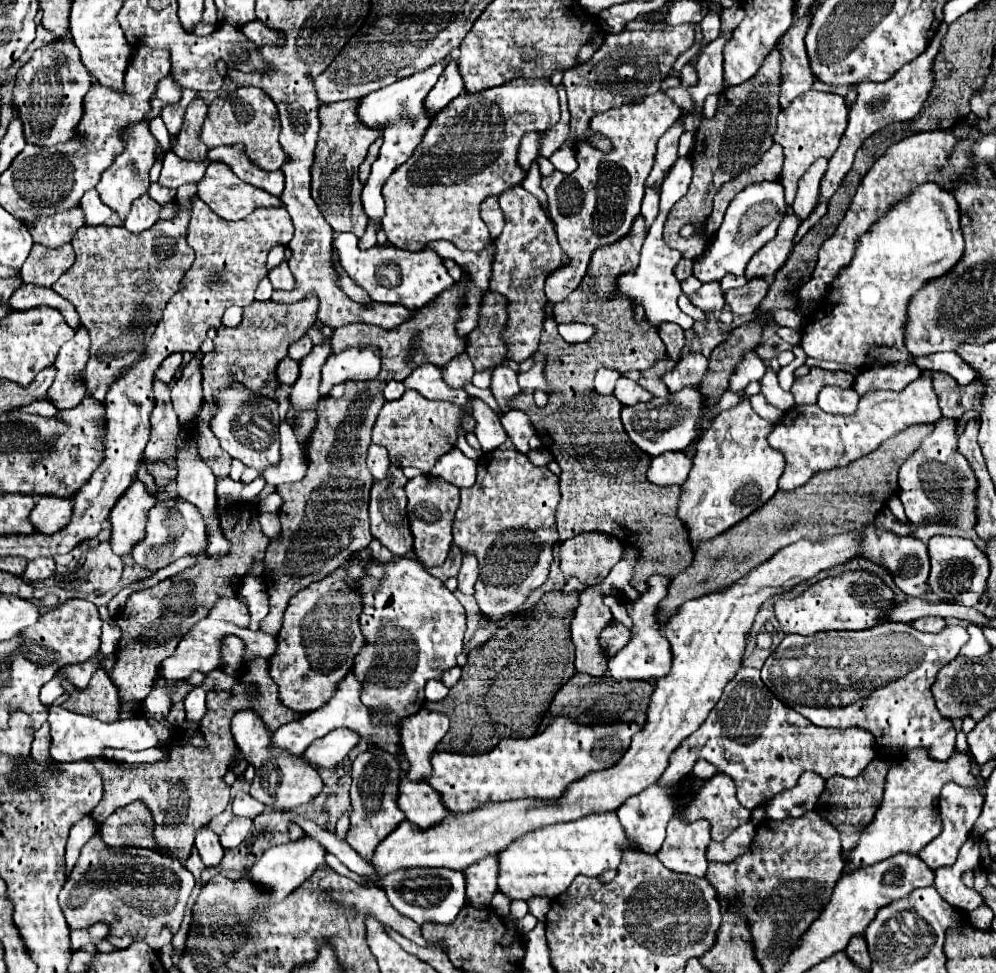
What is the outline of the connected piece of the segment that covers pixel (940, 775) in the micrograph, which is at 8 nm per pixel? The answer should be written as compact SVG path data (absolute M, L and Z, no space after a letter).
M914 748L908 750L902 758L892 762L892 768L886 776L886 790L882 806L878 808L872 824L864 830L860 836L860 842L852 850L852 854L846 856L846 872L870 866L880 862L882 858L888 858L898 852L912 852L918 854L920 848L924 848L928 842L932 842L942 832L942 818L940 818L940 790L946 782L956 782L964 788L978 788L978 778L972 774L972 754L968 752L954 752L948 760L940 762L930 758L928 750Z

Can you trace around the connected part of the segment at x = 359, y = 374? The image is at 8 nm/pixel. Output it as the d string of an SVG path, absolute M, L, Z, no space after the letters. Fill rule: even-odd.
M348 348L342 354L330 354L322 366L322 396L328 396L334 384L346 380L372 380L380 372L380 358L374 348Z

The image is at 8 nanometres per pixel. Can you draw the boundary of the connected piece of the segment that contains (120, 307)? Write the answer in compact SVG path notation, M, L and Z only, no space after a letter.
M184 184L176 192L176 216L172 220L160 220L152 228L144 232L130 232L124 226L94 226L94 228L80 228L72 238L72 248L76 252L76 262L54 282L52 290L58 292L62 298L74 304L80 322L90 332L90 358L80 372L80 382L88 396L94 396L96 400L104 400L108 388L124 370L130 370L140 358L146 356L144 348L150 340L148 334L154 332L156 322L160 320L160 308L172 298L172 294L178 290L180 278L184 276L184 270L192 266L192 248L186 242L190 212L192 212L192 198L196 198L196 184Z

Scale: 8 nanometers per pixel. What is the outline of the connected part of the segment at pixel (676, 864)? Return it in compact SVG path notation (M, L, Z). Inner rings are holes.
M676 814L676 818L672 818L672 824L668 824L666 840L656 854L658 860L668 870L704 876L704 870L708 868L706 848L712 840L710 830L710 823L705 819L684 824Z

